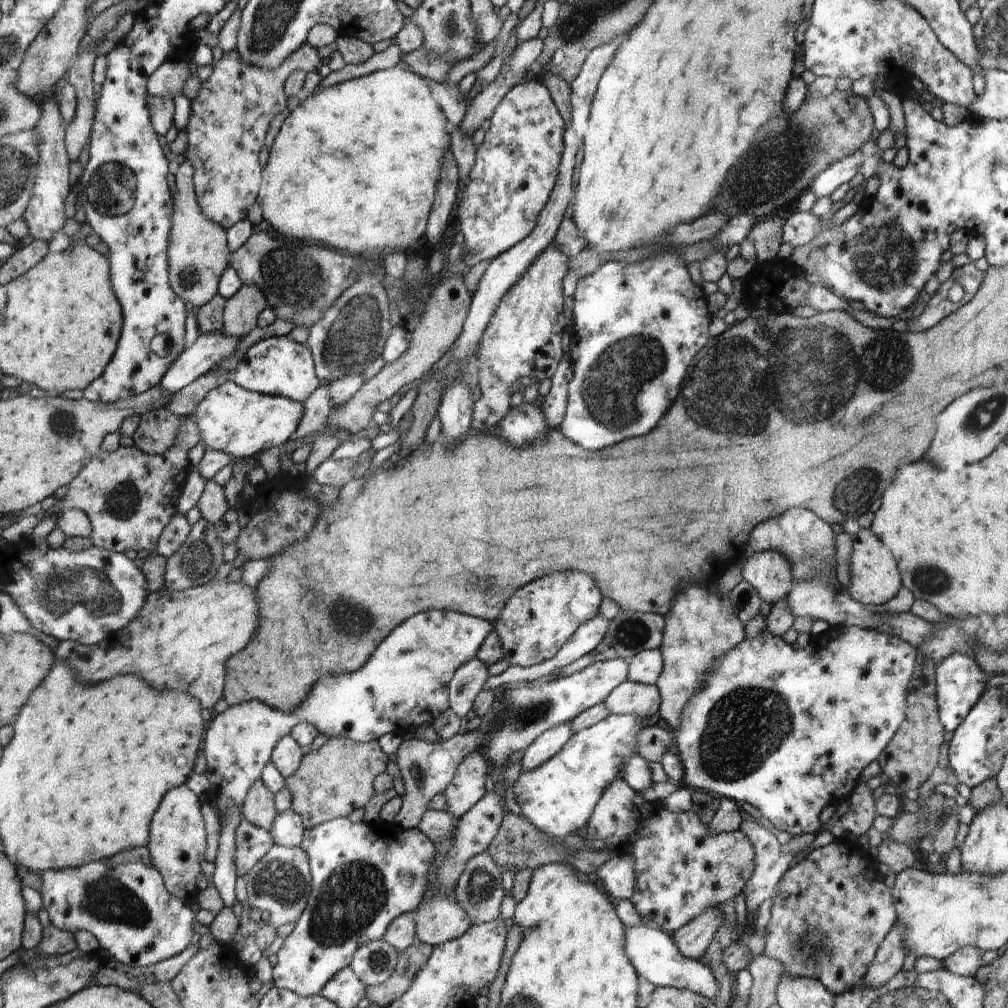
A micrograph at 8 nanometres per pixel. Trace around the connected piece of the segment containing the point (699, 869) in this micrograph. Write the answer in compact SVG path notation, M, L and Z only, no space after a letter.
M618 777L605 788L583 835L590 845L608 848L610 854L616 852L620 856L628 855L634 859L635 891L630 900L642 920L644 918L650 925L672 935L696 915L701 915L702 911L708 911L710 907L722 907L722 904L734 900L743 892L755 869L753 844L740 829L711 833L709 828L692 809L670 812L661 799L646 801L640 792L630 788L624 779Z

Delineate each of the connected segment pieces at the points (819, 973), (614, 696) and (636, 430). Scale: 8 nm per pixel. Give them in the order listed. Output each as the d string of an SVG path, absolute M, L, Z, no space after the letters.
M834 839L830 844L812 850L808 856L806 856L803 860L800 860L796 866L789 868L782 875L782 878L776 885L774 891L771 918L767 925L768 933L763 954L770 958L779 960L783 964L785 970L784 975L790 975L793 977L805 976L818 980L818 982L821 982L822 986L824 986L824 988L833 995L847 990L852 990L857 985L862 984L863 978L865 977L871 962L874 960L880 943L884 940L884 937L887 936L888 932L890 932L890 929L897 921L897 914L893 903L893 894L891 893L891 888L884 885L884 879L886 879L886 877L878 871L878 863L879 862L875 858L870 856L868 851L862 849L858 845L857 841Z
M630 680L616 686L604 700L609 714L632 713L642 718L658 712L660 703L661 696L657 685L647 685Z
M652 248L649 251L639 253L638 261L634 263L626 264L619 261L609 261L600 266L596 272L580 277L573 298L573 319L569 322L571 328L569 356L572 358L573 378L568 383L567 405L562 424L558 428L559 431L565 434L568 440L581 445L587 451L604 449L620 442L620 440L648 434L672 406L678 393L680 393L680 388L684 387L684 380L698 351L708 342L708 326L712 325L710 324L710 314L708 314L708 306L706 306L706 298L704 298L702 290L692 282L690 274L686 270L686 264L678 254L669 253L668 251L662 252L662 250Z

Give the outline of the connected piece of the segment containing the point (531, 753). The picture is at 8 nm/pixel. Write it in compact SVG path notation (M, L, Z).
M570 721L544 731L532 744L524 749L521 759L524 771L538 768L547 760L560 752L566 741L573 735L573 726Z

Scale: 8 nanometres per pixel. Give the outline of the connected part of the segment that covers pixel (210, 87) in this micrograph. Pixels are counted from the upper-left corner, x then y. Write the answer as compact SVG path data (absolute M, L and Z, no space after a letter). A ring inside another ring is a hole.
M312 45L298 48L275 69L247 63L236 49L225 52L220 60L213 62L211 76L201 84L196 97L190 100L190 116L184 128L188 139L184 155L194 167L193 183L197 203L210 220L226 228L236 222L246 221L248 210L256 202L258 190L261 190L260 180L264 178L264 172L260 172L258 152L264 144L268 124L286 106L286 79L293 74L294 69L301 68L308 74L318 70L321 64L321 57Z

